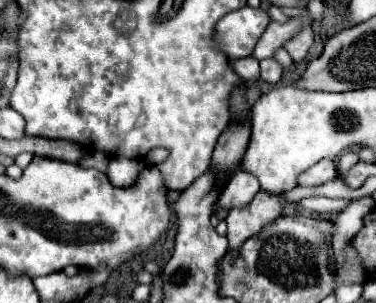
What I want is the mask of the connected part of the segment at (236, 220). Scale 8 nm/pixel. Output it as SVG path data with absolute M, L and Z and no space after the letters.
M260 191L248 207L232 209L226 217L226 223L228 223L226 237L230 241L230 251L238 249L246 239L256 235L266 223L284 215L288 211L288 205L290 203L280 199L278 195Z

